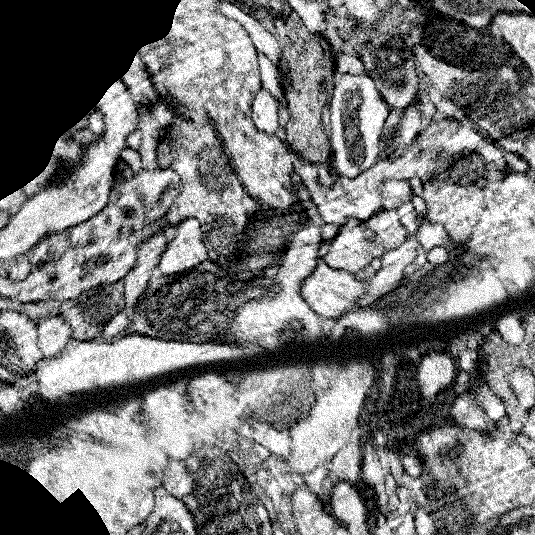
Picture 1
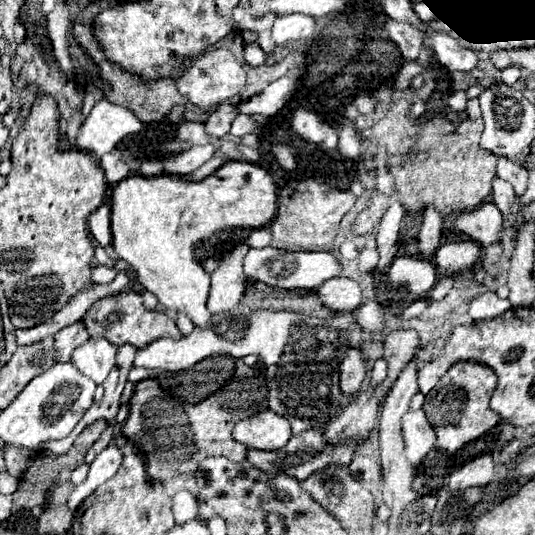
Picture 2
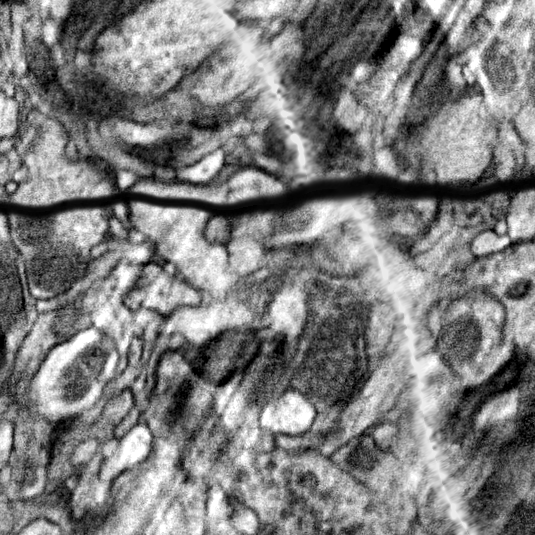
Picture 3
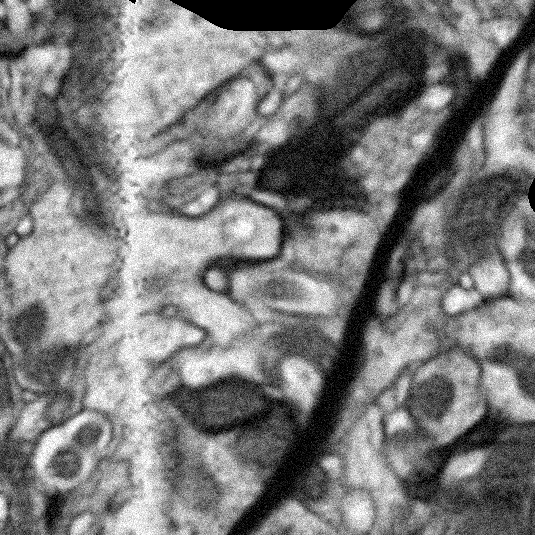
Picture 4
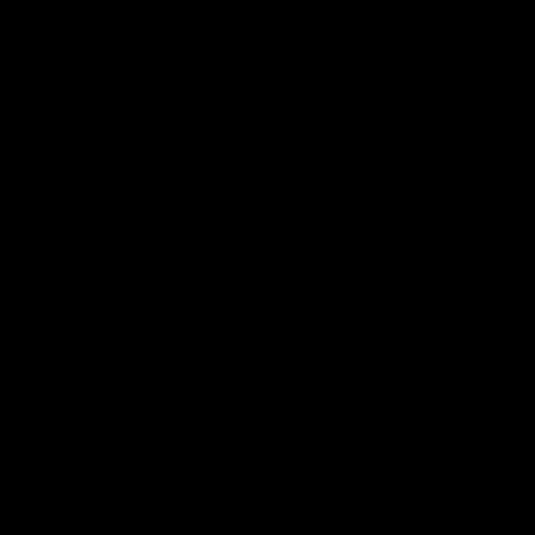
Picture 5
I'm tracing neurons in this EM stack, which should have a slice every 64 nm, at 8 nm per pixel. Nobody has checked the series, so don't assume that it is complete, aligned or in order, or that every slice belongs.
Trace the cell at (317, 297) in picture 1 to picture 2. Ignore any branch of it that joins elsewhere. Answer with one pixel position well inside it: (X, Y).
(157, 220)

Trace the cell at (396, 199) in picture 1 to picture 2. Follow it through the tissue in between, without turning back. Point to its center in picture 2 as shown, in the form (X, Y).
(97, 358)

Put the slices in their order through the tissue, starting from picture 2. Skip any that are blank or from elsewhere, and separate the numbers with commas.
2, 3, 4, 1

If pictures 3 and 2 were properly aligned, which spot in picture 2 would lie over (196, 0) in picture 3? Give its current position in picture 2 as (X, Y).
(187, 7)

